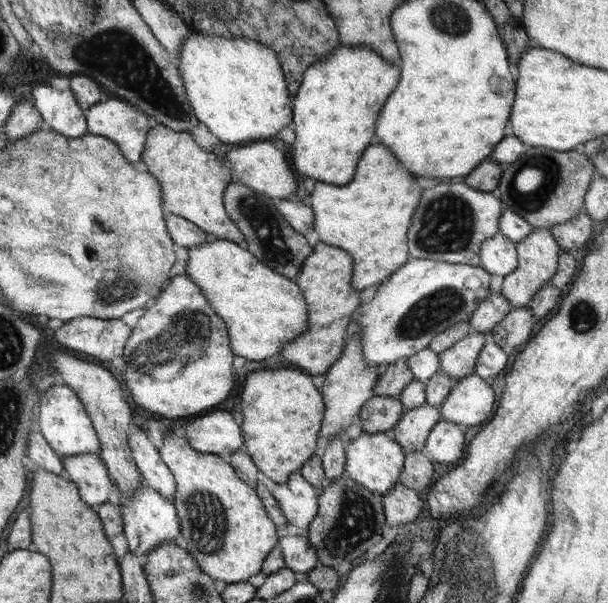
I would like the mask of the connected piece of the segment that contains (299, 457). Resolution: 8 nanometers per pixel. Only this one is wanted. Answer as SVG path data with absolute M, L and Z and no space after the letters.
M280 365L273 370L255 370L247 375L241 390L241 408L237 410L241 417L241 430L244 438L243 449L253 459L257 468L269 477L273 482L285 484L289 475L298 470L316 454L319 429L325 410L323 395L320 389L315 387L315 378L304 373L299 368L290 368Z

